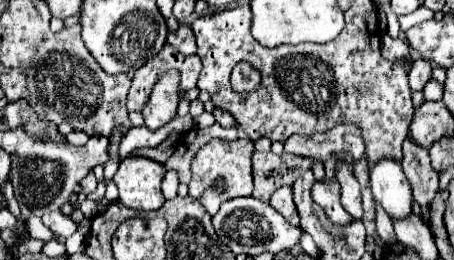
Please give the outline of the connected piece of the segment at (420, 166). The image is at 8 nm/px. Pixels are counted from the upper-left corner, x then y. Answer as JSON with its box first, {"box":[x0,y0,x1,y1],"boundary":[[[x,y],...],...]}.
{"box":[402,139,438,221],"boundary":[[[404,139],[402,145],[404,157],[402,157],[402,169],[412,185],[414,201],[422,207],[424,219],[428,221],[428,203],[432,201],[434,193],[438,191],[438,173],[430,165],[430,157],[426,149],[420,149],[416,141]]]}

